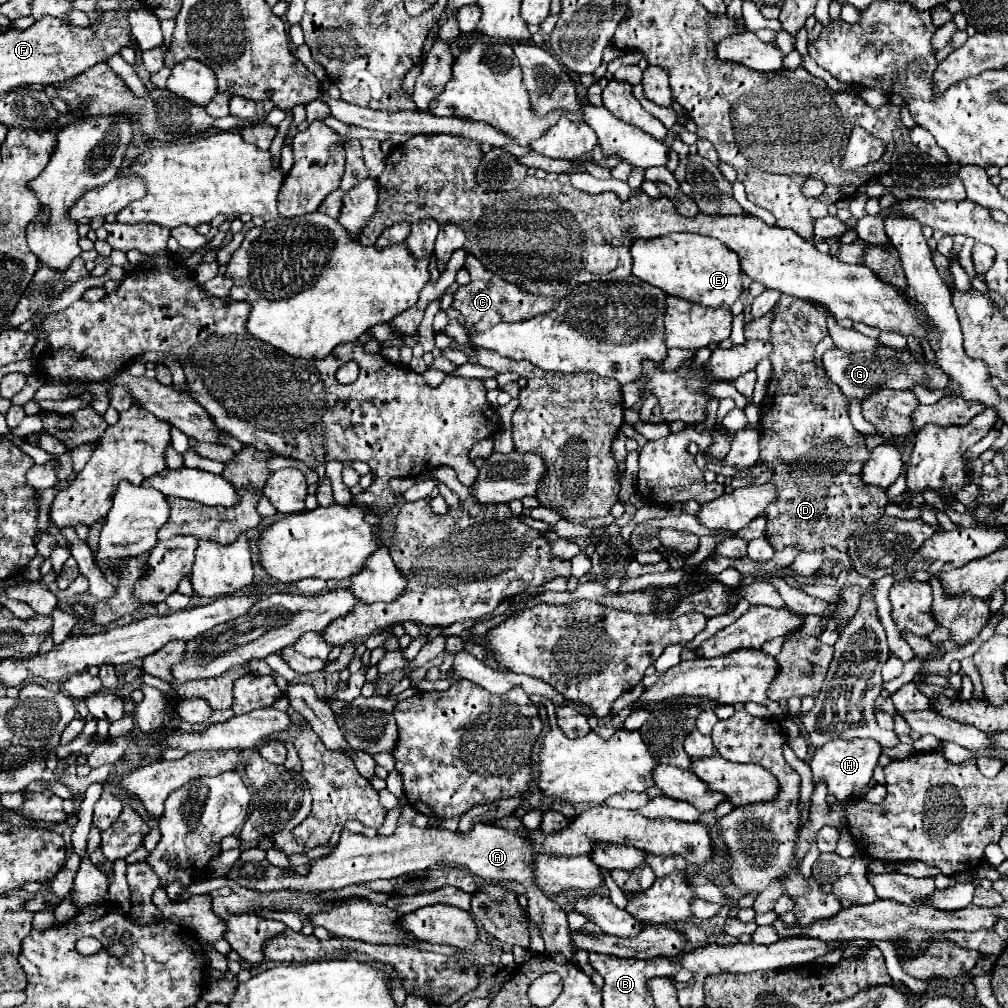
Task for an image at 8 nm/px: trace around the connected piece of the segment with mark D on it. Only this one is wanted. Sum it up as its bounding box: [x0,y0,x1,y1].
[742,294,888,552]

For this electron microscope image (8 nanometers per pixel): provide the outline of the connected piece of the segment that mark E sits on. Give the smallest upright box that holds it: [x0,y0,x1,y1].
[632,234,742,308]

